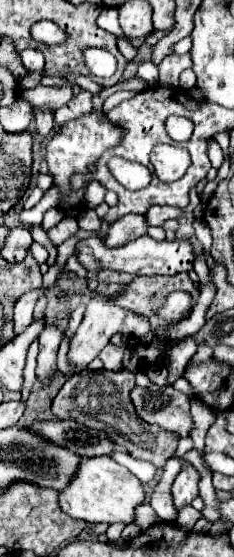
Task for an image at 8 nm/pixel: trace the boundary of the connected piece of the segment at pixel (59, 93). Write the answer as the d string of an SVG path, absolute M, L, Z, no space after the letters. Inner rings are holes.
M38 84L32 90L24 90L20 94L26 102L30 102L34 108L38 108L40 104L48 104L54 110L58 110L60 106L64 106L66 102L70 102L72 98L72 86L70 84L62 84L62 86L42 86Z

